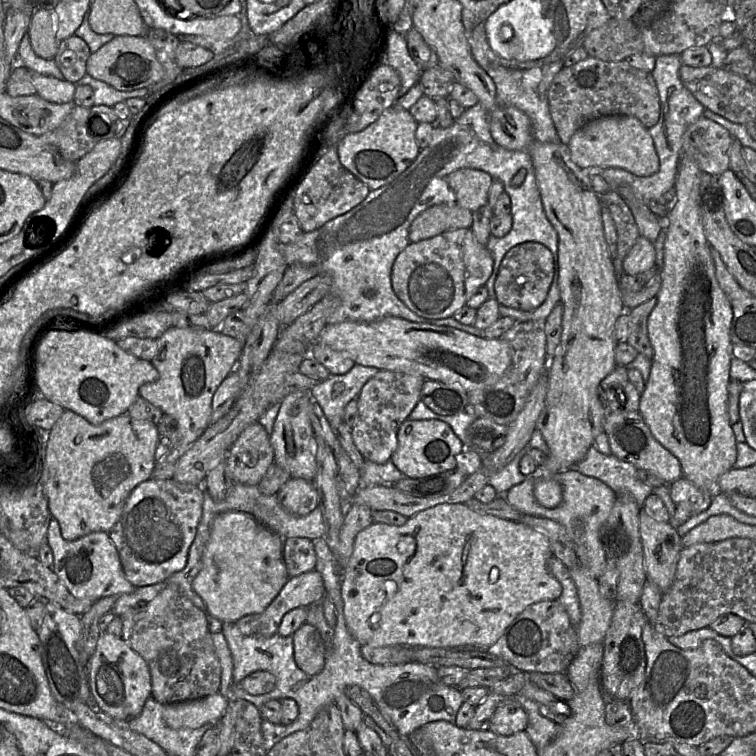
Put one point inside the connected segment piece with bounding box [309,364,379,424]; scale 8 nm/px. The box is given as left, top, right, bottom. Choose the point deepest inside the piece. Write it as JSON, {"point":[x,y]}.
{"point":[332,395]}

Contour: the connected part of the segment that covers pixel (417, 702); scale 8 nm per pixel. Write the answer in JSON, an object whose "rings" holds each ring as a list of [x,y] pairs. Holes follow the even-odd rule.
{"rings":[[[336,607],[335,616],[333,647],[330,651],[326,651],[324,667],[316,675],[307,675],[295,662],[291,636],[282,637],[278,633],[269,638],[256,634],[244,636],[235,623],[222,623],[207,613],[208,629],[221,667],[221,685],[218,694],[223,694],[229,700],[247,701],[258,709],[270,700],[283,699],[292,699],[298,706],[296,720],[287,726],[272,724],[263,719],[261,732],[265,750],[269,751],[286,736],[306,729],[324,706],[335,703],[335,699],[340,694],[346,694],[346,688],[351,685],[366,690],[381,713],[388,716],[405,736],[434,721],[443,720],[455,724],[457,713],[463,703],[462,693],[458,687],[447,686],[439,680],[438,667],[420,662],[389,666],[369,663],[360,652],[361,644],[350,634],[344,614],[338,615]],[[256,671],[268,671],[275,676],[274,690],[262,695],[251,695],[238,685]]]}

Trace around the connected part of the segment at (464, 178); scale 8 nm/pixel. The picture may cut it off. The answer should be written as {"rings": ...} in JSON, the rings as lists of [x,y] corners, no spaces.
{"rings":[[[461,168],[448,176],[448,184],[456,195],[456,204],[471,212],[486,205],[493,181],[489,173],[473,168]]]}

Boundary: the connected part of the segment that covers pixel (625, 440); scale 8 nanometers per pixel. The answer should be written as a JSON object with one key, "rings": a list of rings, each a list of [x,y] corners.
{"rings":[[[640,411],[607,412],[603,432],[608,437],[612,455],[633,464],[638,470],[650,470],[670,485],[683,476],[679,460],[652,435]]]}

